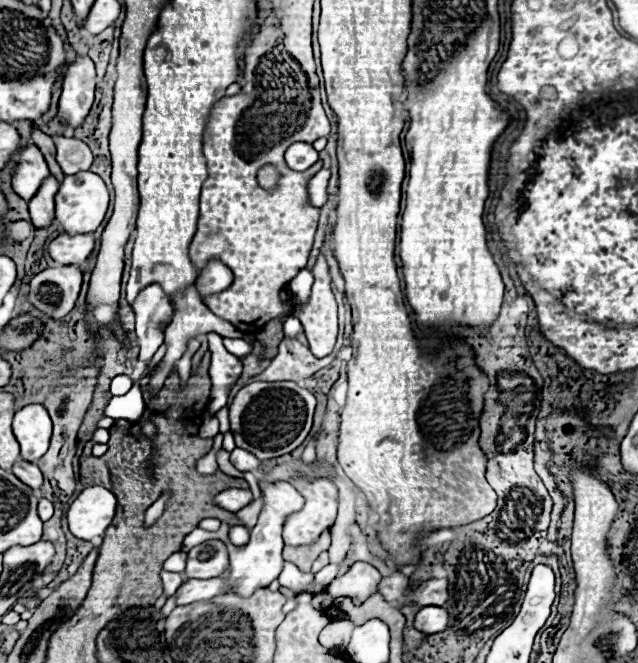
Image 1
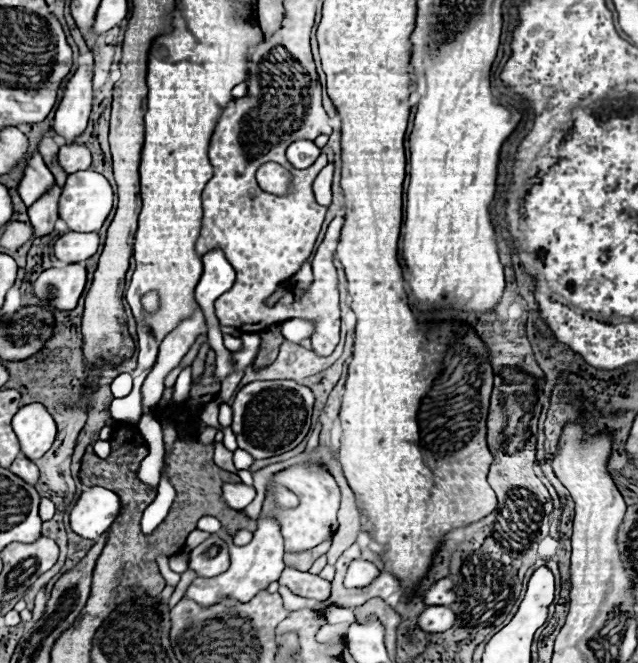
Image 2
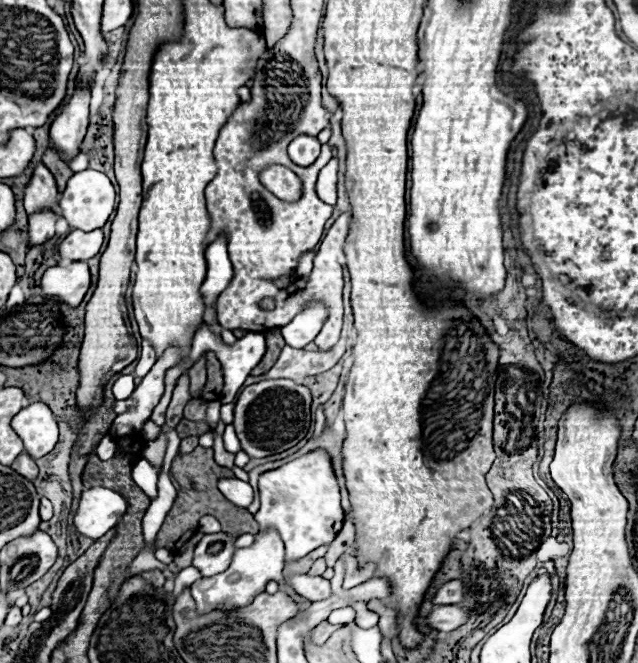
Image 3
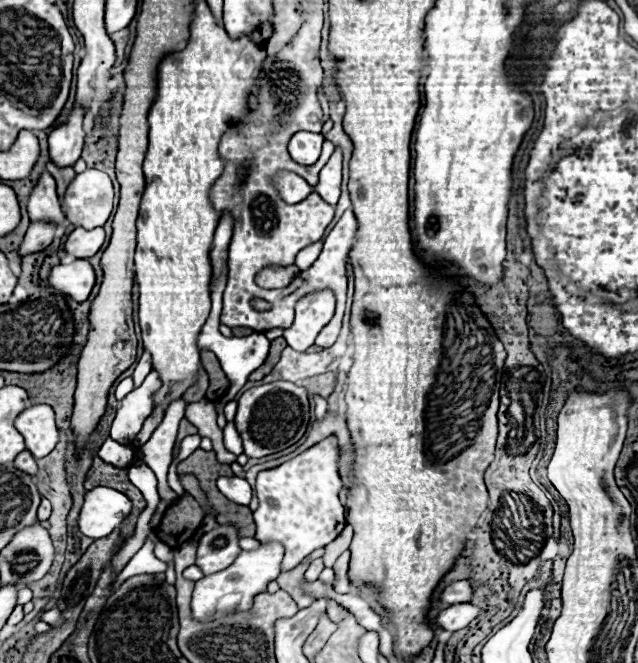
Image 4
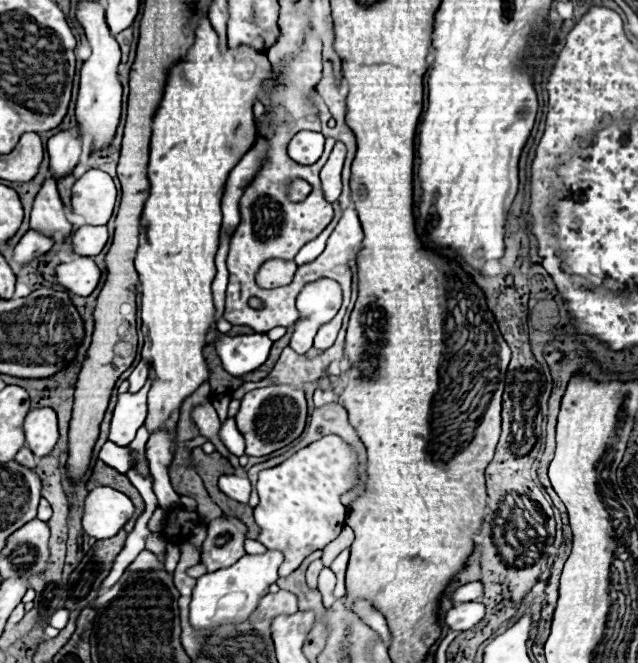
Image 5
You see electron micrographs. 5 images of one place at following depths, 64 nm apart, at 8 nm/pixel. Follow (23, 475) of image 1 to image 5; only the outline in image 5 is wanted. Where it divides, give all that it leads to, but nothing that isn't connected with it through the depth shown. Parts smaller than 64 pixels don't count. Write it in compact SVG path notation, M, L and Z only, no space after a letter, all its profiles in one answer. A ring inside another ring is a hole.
M26 446L16 454L16 462L18 462L18 464L22 464L22 466L26 466L26 468L30 468L30 470L34 470L34 468L36 468L34 454L32 454Z

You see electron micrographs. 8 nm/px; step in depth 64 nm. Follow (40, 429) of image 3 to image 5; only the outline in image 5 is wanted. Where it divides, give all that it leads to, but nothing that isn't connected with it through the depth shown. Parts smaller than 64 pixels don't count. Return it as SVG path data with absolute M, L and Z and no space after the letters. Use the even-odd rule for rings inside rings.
M34 408L26 414L26 420L22 424L22 430L26 434L26 444L34 452L34 456L42 458L52 452L58 440L58 424L56 424L56 412L52 408Z

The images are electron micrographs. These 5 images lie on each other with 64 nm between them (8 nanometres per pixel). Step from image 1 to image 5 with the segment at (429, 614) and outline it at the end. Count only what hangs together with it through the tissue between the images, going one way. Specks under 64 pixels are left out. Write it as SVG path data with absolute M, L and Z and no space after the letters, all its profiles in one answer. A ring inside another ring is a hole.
M464 602L458 604L454 608L450 608L444 616L444 624L450 630L470 630L472 626L476 626L486 614L486 606L480 602Z

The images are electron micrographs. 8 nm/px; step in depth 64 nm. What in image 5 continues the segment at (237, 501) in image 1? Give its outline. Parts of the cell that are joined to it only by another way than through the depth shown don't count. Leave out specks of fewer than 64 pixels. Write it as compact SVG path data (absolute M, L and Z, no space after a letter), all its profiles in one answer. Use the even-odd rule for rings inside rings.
M236 474L222 476L218 480L218 486L228 498L234 498L238 502L248 502L250 500L250 482L248 482L248 478L242 478L242 476L236 476Z

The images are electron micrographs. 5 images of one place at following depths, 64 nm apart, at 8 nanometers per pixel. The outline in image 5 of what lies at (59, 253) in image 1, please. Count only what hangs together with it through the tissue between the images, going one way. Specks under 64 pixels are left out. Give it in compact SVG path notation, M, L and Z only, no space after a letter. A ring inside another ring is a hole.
M80 226L72 236L72 252L78 256L96 256L108 242L106 226Z

